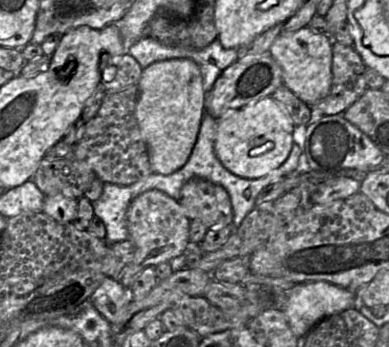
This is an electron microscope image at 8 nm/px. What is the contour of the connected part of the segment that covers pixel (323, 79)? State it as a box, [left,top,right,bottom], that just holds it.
[268,26,332,106]

